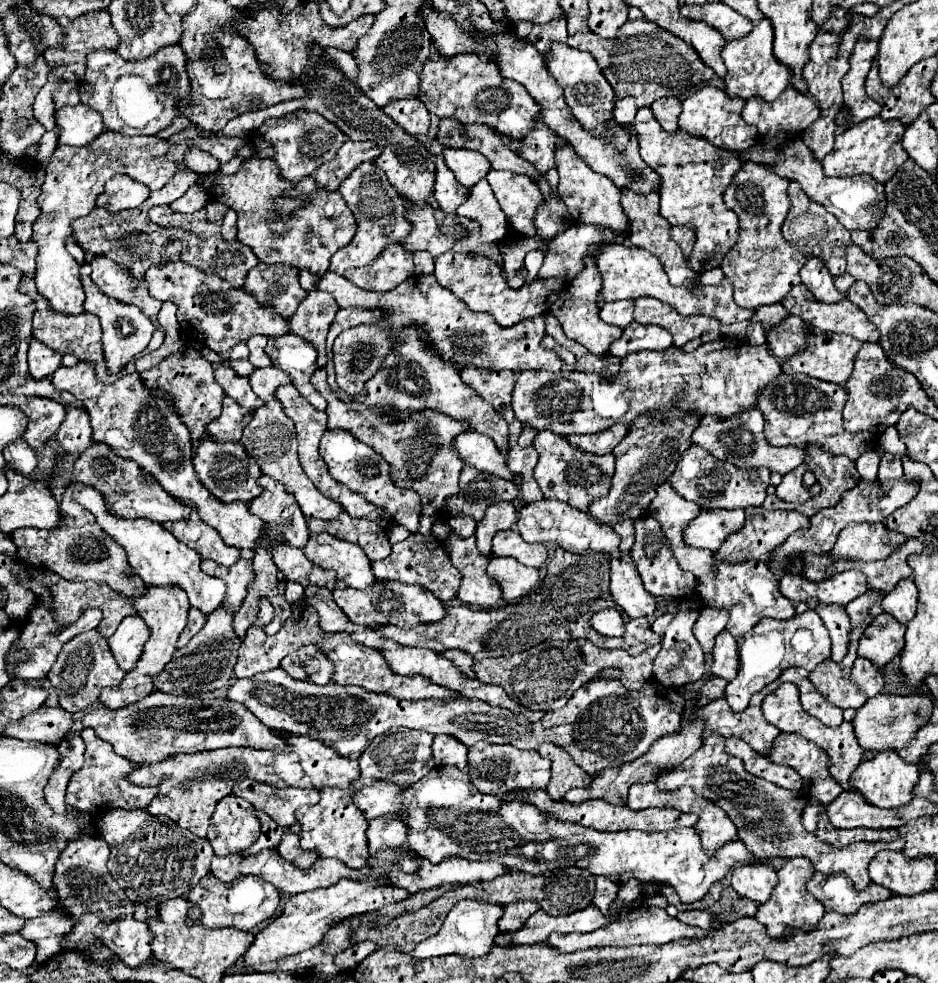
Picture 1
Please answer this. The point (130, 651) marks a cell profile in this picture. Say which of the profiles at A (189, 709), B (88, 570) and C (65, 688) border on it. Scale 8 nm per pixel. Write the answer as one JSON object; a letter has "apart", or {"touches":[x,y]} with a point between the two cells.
{"A":"apart","B":"apart","C":{"touches":[114,658]}}

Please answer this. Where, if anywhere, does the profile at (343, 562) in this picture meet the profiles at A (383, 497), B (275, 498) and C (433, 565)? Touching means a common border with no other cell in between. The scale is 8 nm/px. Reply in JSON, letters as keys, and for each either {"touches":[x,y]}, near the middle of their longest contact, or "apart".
{"A":"apart","B":{"touches":[307,539]},"C":{"touches":[372,572]}}

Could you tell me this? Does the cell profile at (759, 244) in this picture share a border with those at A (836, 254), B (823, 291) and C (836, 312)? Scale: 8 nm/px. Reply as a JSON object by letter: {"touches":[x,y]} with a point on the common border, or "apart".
{"A":{"touches":[783,221]},"B":{"touches":[800,270]},"C":{"touches":[789,291]}}

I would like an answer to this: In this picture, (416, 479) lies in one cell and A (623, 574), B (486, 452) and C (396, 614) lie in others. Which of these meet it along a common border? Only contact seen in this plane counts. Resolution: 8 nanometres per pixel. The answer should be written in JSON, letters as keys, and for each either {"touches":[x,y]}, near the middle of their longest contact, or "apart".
{"A":"apart","B":{"touches":[456,450]},"C":"apart"}

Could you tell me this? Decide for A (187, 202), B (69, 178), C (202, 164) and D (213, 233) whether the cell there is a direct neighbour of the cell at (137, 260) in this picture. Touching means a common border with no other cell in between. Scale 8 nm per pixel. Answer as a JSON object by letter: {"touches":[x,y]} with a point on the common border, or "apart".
{"A":{"touches":[183,193]},"B":{"touches":[78,218]},"C":{"touches":[192,171]},"D":{"touches":[156,222]}}

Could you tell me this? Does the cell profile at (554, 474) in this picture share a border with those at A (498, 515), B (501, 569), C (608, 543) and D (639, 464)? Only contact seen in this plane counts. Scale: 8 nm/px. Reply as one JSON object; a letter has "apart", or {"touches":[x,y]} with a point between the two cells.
{"A":"apart","B":"apart","C":{"touches":[565,502]},"D":{"touches":[610,483]}}

